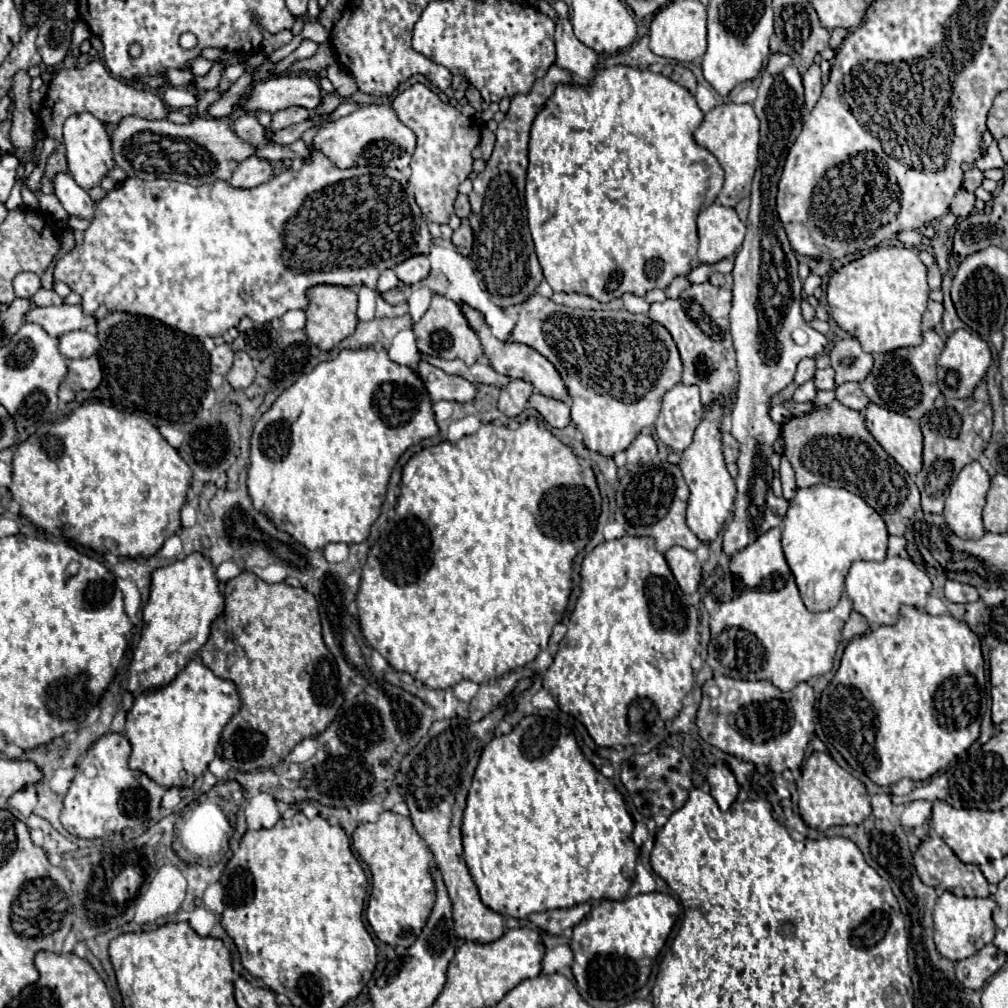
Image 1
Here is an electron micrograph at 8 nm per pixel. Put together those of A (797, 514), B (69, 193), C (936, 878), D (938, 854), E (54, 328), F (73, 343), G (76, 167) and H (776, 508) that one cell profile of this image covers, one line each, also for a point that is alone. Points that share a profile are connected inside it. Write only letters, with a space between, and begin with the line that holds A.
A
B
C D
E
F
G
H

